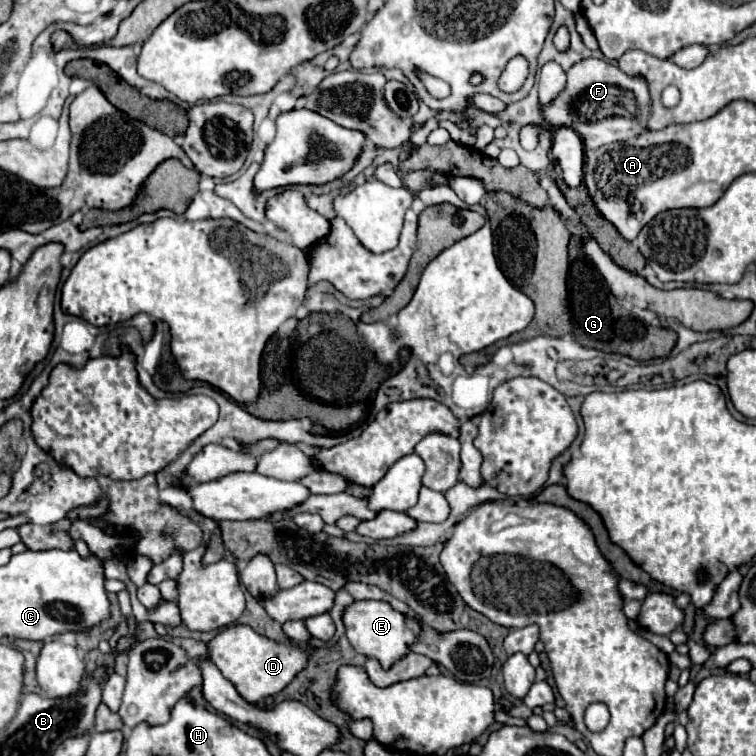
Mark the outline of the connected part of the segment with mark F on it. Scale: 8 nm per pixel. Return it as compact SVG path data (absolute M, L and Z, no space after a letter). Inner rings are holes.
M585 58L567 70L565 90L541 110L541 116L551 130L559 126L573 128L581 136L585 148L627 142L637 138L641 130L647 128L647 120L651 116L649 90L641 78L621 74L615 64L599 58Z

